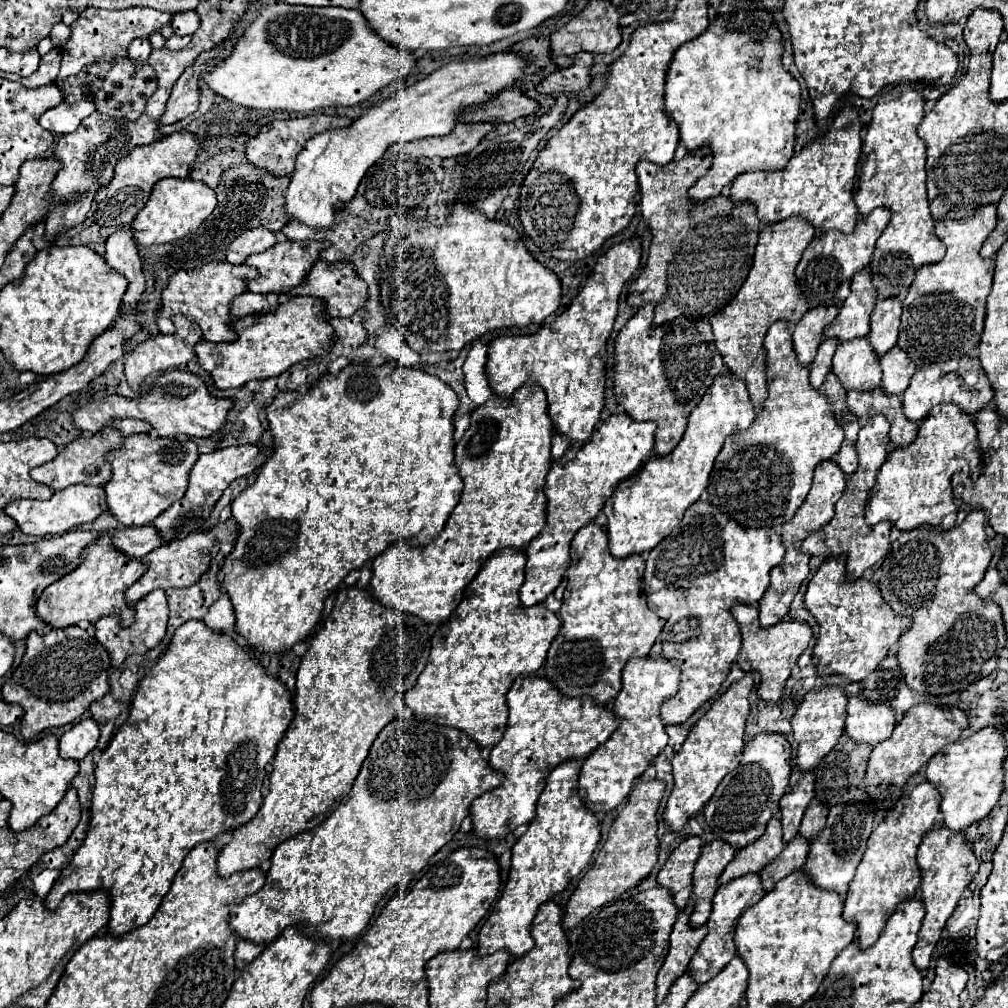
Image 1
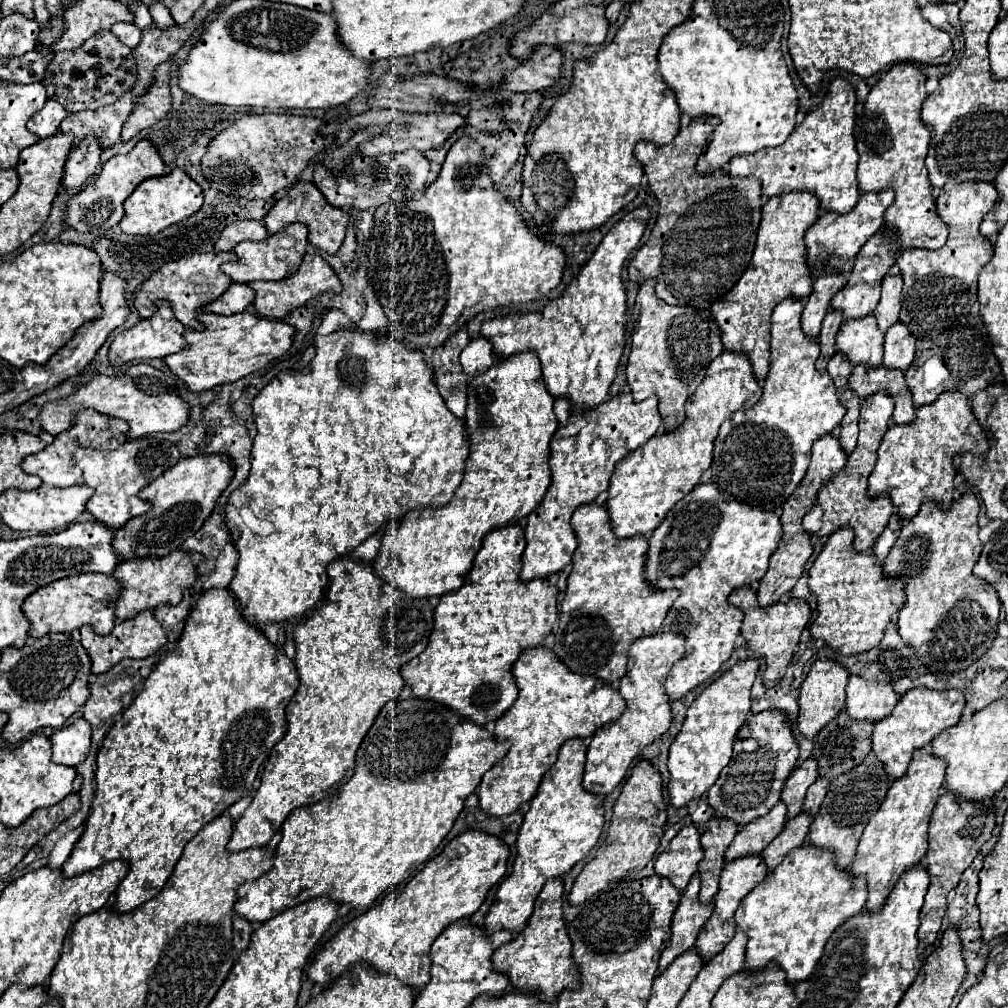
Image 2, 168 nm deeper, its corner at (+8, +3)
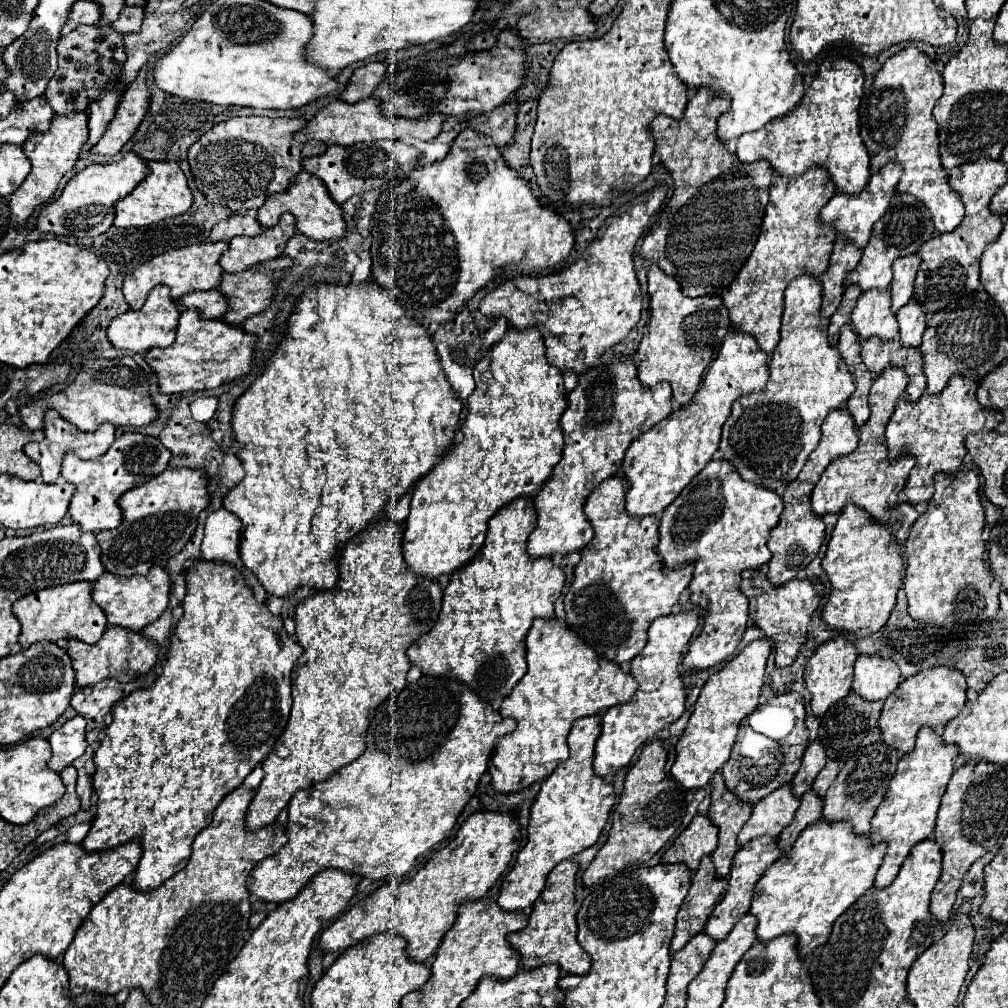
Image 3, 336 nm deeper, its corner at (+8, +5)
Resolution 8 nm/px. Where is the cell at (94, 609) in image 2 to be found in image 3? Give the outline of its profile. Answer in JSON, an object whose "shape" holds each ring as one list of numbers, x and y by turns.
{"shape":[[91,582,61,584,61,586,43,588,39,592,33,592,17,600,13,612,21,622,19,644,23,648,29,648,37,640,57,642,59,638,67,638,67,640,77,638,87,644,95,644,107,628,107,618,103,610,97,606,97,602,91,598,91,586,93,586]]}

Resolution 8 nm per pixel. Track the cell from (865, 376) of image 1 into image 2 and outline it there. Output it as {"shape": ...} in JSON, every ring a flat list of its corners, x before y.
{"shape":[[873,314,861,320,845,320,837,332,837,350,847,356,851,364,871,364,883,362,883,340,885,334,877,328]]}

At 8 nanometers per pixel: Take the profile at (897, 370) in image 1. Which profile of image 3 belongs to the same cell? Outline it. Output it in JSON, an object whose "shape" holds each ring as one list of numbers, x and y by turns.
{"shape":[[909,300,897,312,897,320,899,320,899,342,901,342,901,346,919,348,921,336,923,336,923,330,925,330,925,322,927,322,921,306,917,306,917,302]]}

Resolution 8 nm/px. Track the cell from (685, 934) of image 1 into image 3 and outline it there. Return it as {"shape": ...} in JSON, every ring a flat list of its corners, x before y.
{"shape":[[705,856,691,880,689,894,677,912,671,952,681,950,695,934,703,930,709,914,713,912,713,906,721,900,725,890,727,890,727,880,715,878,713,862,709,856]]}

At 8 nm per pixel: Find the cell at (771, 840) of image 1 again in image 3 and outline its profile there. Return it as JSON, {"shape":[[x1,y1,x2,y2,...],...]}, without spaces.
{"shape":[[781,786,769,798,763,798,753,806,751,818,745,822,737,836,737,846,745,846,749,840,759,836,777,838,781,830,793,820,799,800,793,796,791,786]]}

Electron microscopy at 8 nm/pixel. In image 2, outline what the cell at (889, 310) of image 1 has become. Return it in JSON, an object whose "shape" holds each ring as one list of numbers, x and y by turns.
{"shape":[[887,274,883,278,883,292,881,292,881,300,875,308,875,316,877,316,877,324,881,332,887,332,889,326,893,326,899,320,899,310,901,310,901,288,903,288,903,280,901,274]]}

